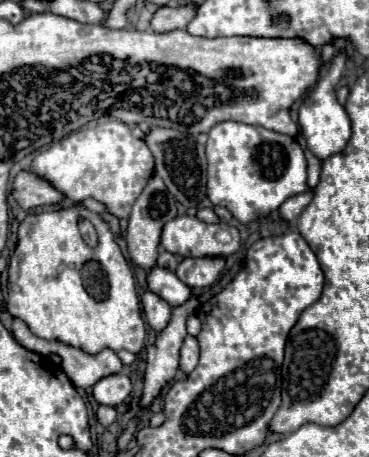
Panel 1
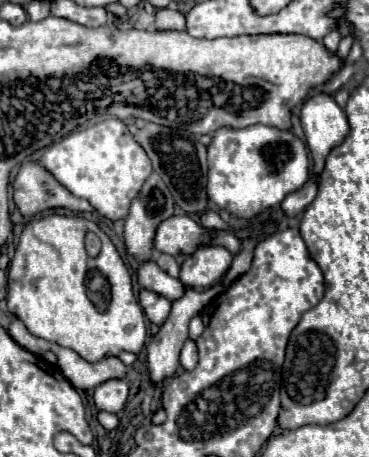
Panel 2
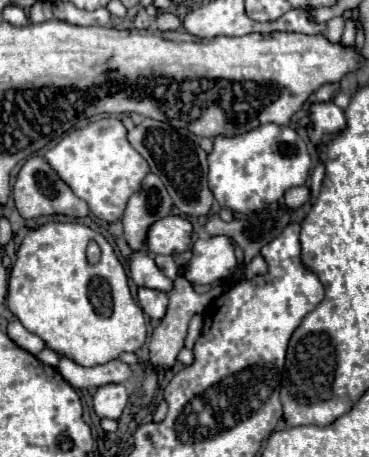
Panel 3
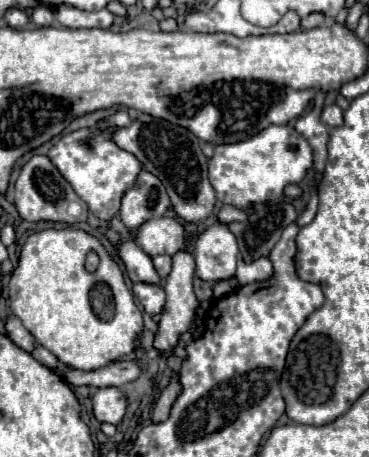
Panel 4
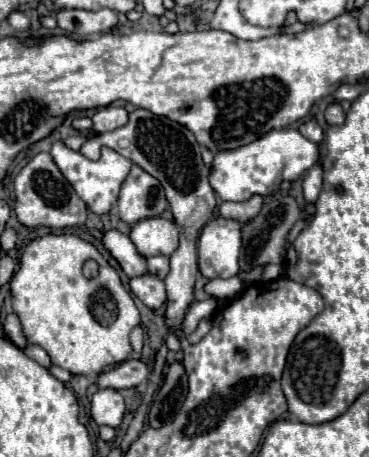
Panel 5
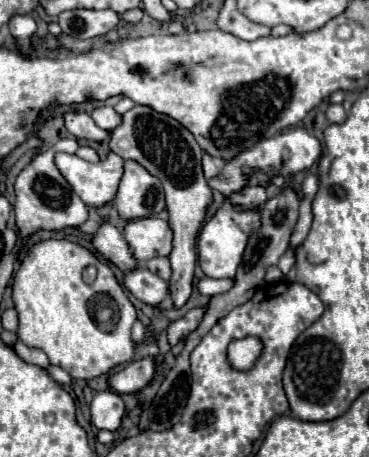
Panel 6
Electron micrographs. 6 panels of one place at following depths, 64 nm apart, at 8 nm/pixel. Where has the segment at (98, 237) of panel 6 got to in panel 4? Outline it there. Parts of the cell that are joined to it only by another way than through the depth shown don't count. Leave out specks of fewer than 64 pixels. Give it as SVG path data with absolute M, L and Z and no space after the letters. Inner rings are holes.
M134 240L118 242L118 256L122 258L126 272L132 282L150 282L160 284L160 276L152 266L152 258L142 252L142 248Z

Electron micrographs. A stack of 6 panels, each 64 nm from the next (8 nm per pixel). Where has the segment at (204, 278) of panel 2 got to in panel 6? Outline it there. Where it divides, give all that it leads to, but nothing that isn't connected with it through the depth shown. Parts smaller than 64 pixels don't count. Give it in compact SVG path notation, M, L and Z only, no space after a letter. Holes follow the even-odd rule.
M224 198L214 216L202 226L198 234L198 264L202 272L210 278L234 278L244 248L248 244L248 236L252 236L256 228L260 228L260 212L244 210L232 204L230 198Z

